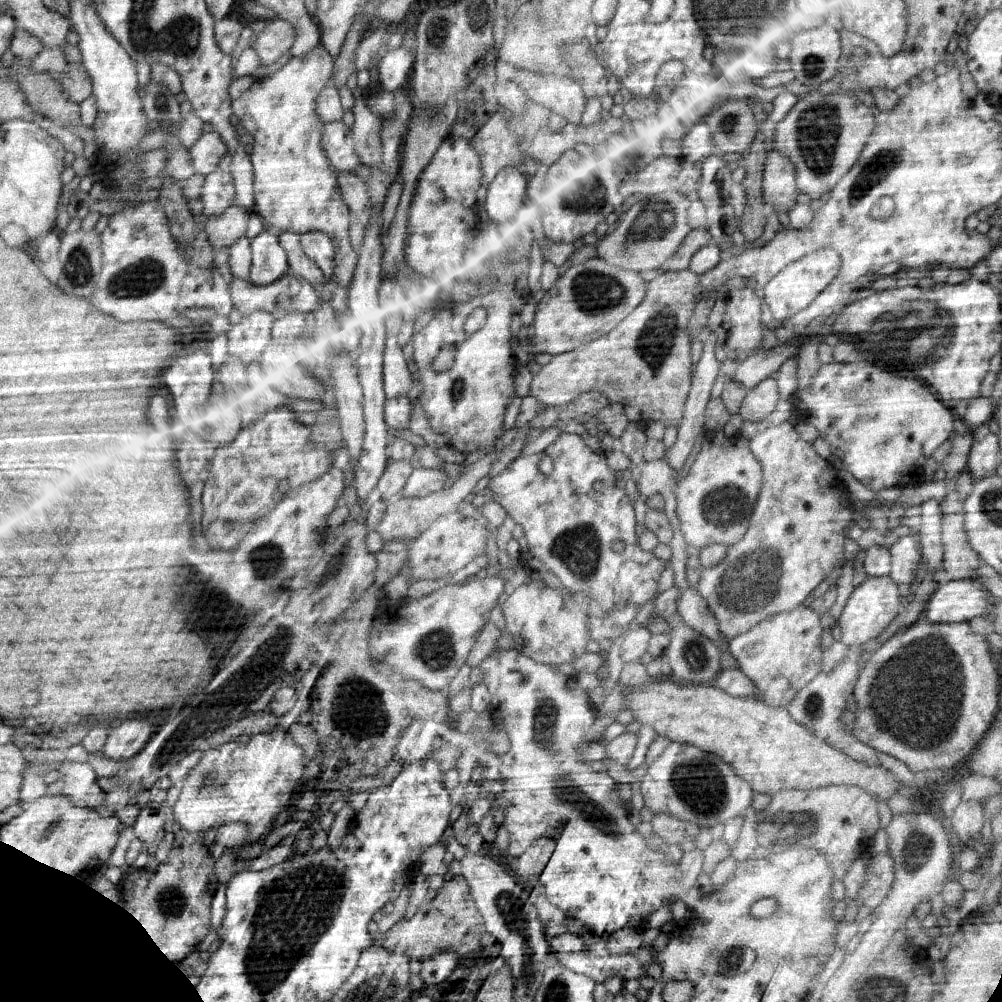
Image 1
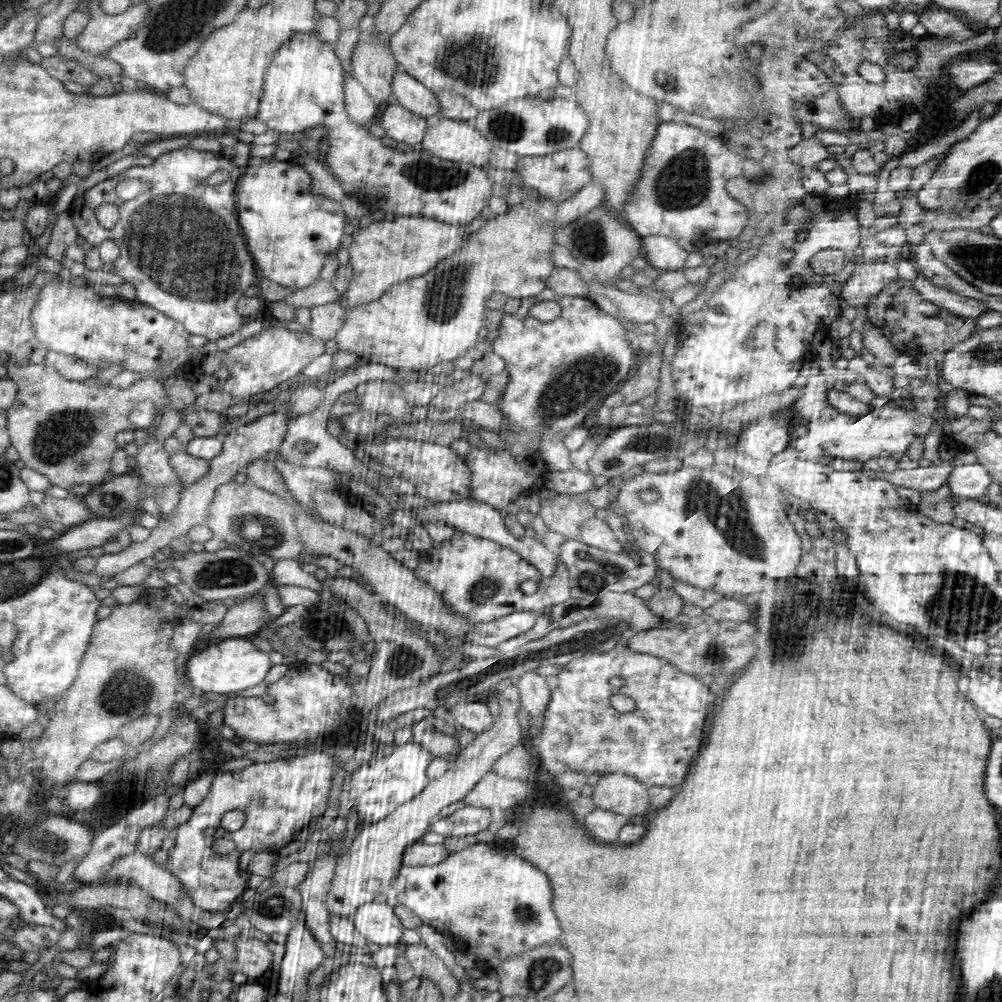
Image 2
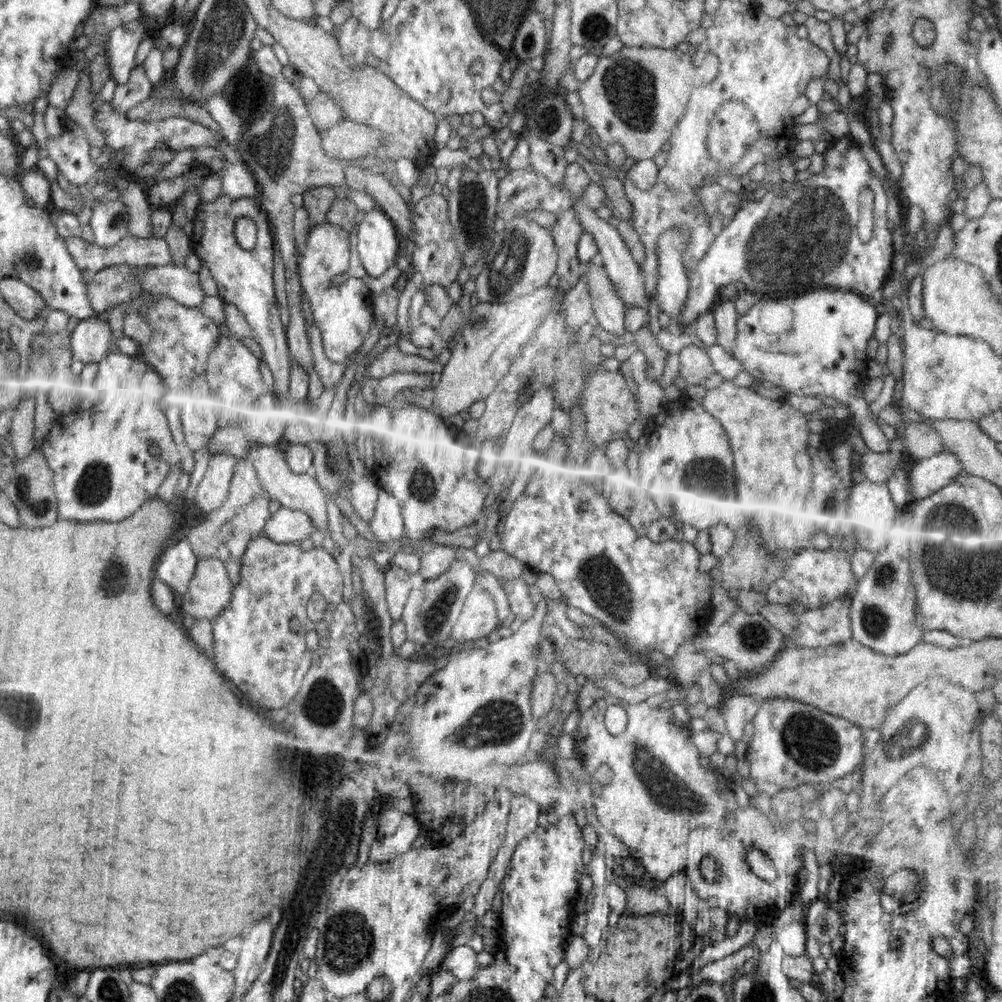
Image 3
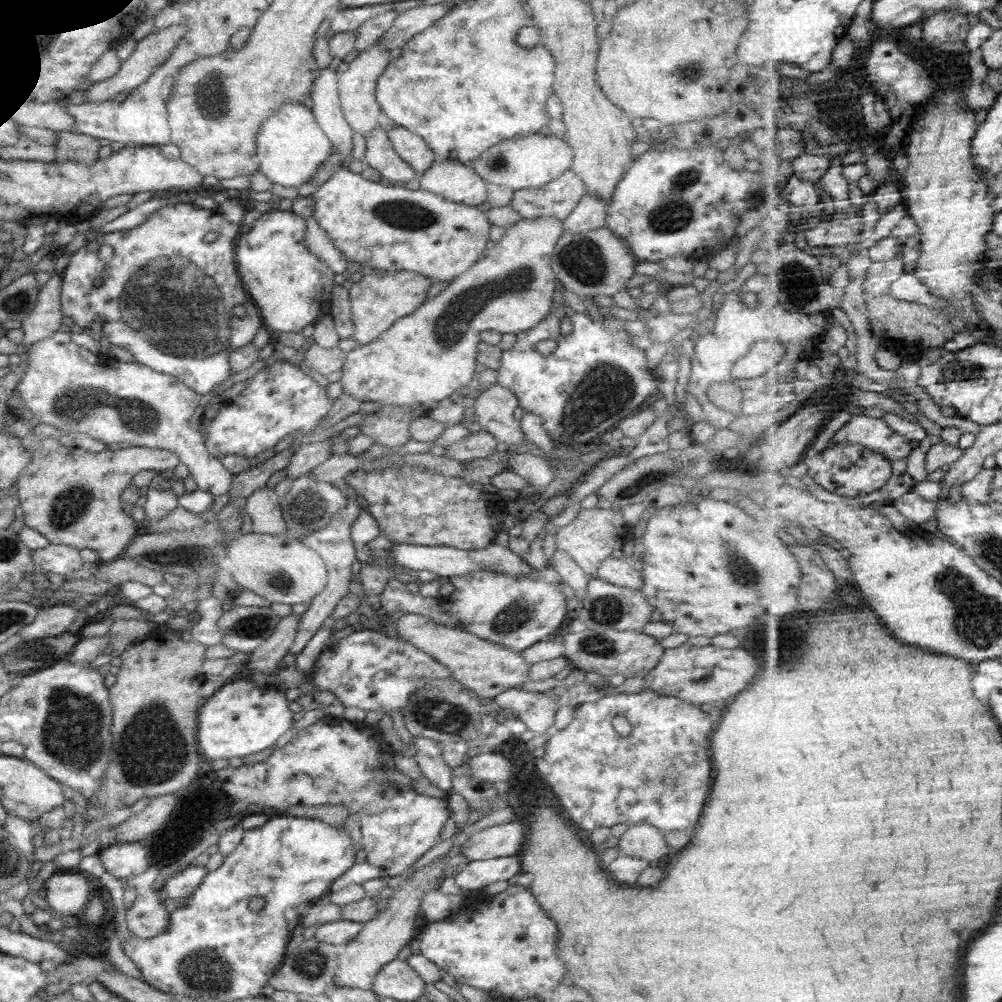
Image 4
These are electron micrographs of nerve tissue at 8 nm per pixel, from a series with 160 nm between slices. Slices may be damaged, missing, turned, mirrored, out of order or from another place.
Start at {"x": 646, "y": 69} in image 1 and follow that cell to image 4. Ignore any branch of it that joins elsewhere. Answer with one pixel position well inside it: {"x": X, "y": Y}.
{"x": 61, "y": 715}

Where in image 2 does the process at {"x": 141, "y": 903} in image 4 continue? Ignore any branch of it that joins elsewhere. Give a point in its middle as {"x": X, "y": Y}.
{"x": 157, "y": 884}

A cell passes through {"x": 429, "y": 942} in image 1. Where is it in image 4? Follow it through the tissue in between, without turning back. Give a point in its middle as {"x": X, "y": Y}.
{"x": 921, "y": 333}

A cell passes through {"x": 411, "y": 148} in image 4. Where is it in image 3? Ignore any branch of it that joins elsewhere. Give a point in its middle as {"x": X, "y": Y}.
{"x": 929, "y": 474}

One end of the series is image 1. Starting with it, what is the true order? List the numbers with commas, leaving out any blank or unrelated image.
1, 3, 2, 4

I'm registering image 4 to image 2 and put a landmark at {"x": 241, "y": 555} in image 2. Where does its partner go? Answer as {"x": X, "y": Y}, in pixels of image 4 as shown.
{"x": 257, "y": 609}

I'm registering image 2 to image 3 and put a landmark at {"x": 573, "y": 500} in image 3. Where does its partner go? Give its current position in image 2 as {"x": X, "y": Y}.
{"x": 472, "y": 449}

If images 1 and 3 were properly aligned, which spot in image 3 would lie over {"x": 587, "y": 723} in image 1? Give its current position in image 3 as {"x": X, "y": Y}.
{"x": 672, "y": 728}

